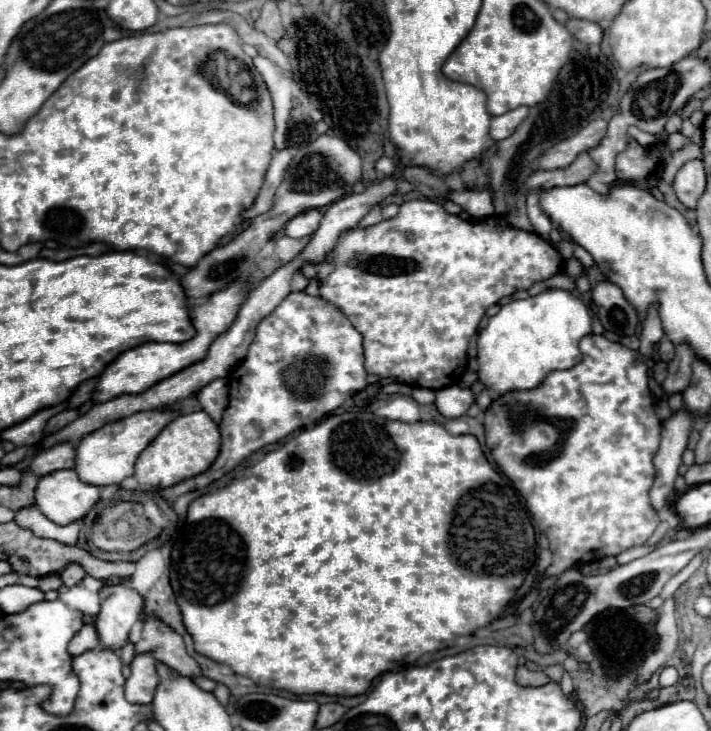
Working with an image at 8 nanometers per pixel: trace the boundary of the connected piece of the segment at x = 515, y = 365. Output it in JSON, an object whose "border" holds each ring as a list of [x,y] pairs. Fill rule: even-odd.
{"border":[[[549,288],[537,296],[515,300],[489,318],[479,334],[477,360],[479,380],[497,394],[509,390],[531,390],[553,370],[567,370],[581,362],[579,340],[591,334],[591,310],[569,290]]]}

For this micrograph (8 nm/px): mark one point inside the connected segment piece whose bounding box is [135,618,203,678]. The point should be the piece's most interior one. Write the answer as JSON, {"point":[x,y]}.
{"point":[160,641]}

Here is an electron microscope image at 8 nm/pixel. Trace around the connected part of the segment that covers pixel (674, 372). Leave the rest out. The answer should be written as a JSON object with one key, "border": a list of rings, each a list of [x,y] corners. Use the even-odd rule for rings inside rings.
{"border":[[[685,344],[677,346],[675,358],[669,362],[669,376],[663,382],[663,390],[667,396],[683,392],[689,386],[691,364],[693,364],[693,352],[689,350],[689,346],[685,346]]]}

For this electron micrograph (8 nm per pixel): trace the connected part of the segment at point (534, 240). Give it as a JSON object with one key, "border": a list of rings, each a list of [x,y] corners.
{"border":[[[411,200],[411,202],[403,202],[399,208],[399,214],[391,220],[383,220],[369,228],[353,228],[353,230],[345,232],[339,238],[333,252],[329,252],[329,258],[317,266],[317,280],[319,280],[319,296],[333,302],[335,306],[339,306],[345,312],[345,316],[349,318],[349,322],[363,334],[365,368],[369,374],[377,374],[379,378],[395,376],[395,378],[401,378],[409,386],[439,390],[439,388],[457,384],[463,378],[463,374],[467,372],[467,346],[469,346],[469,340],[475,334],[479,322],[483,320],[487,308],[497,304],[503,296],[511,296],[517,290],[529,290],[535,282],[555,276],[559,270],[561,270],[559,252],[537,234],[525,234],[523,230],[509,230],[509,226],[505,226],[505,222],[501,222],[501,218],[497,218],[497,216],[489,216],[489,218],[483,218],[477,222],[467,222],[455,214],[445,212],[445,208],[439,202]]]}

